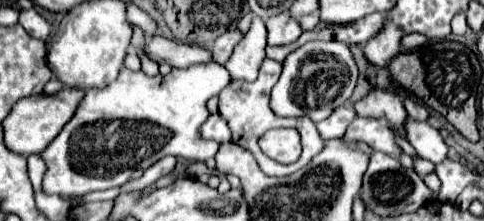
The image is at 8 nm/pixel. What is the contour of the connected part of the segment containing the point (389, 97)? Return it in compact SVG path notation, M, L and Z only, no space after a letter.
M375 89L365 99L353 105L357 117L371 117L371 119L385 119L403 139L403 123L407 121L407 111L395 93L395 89Z

